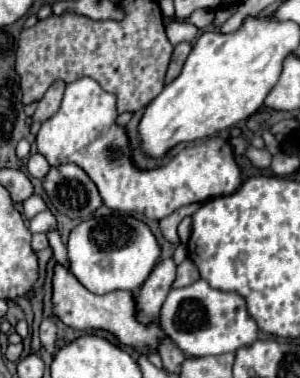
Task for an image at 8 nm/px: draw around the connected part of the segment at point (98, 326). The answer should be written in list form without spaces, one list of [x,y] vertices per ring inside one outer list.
[[[61,264],[55,266],[53,274],[53,314],[73,330],[105,330],[117,336],[117,340],[125,346],[135,348],[139,354],[153,354],[157,346],[167,338],[165,332],[157,326],[157,322],[143,324],[137,320],[135,294],[127,290],[117,290],[109,294],[91,294],[69,270]]]

